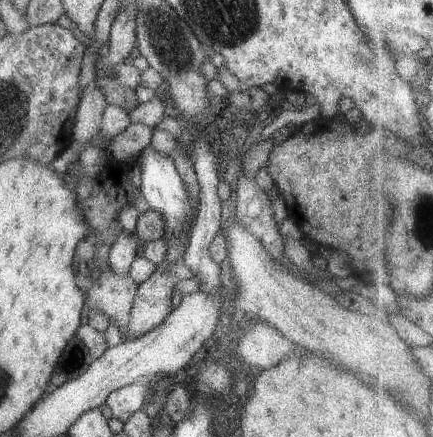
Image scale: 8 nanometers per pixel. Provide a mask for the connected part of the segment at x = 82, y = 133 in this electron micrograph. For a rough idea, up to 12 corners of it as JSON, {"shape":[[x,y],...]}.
{"shape":[[95,82],[83,90],[76,106],[71,141],[82,145],[100,131],[106,107]]}

